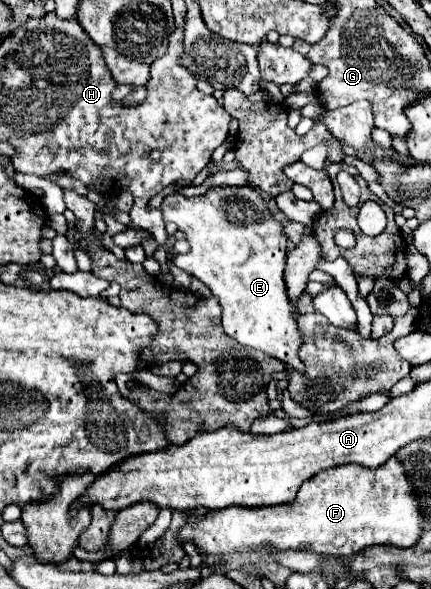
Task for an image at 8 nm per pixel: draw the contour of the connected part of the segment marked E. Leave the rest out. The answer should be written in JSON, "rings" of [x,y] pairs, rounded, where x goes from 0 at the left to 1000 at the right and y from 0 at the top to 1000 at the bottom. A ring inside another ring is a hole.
{"rings":[[[571,314],[492,317],[464,334],[394,328],[381,334],[371,358],[381,375],[408,379],[441,413],[441,426],[408,433],[404,450],[487,487],[515,518],[524,569],[566,589],[603,593],[701,630],[705,620],[691,613],[701,569],[659,480],[668,402],[659,399],[654,375],[626,362],[603,324]]]}

